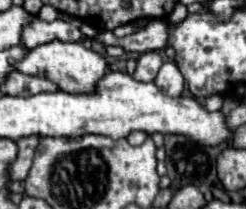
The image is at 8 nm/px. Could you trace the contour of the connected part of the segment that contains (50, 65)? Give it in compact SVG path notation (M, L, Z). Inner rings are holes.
M50 41L48 45L38 45L36 49L30 49L24 59L16 61L16 71L26 75L44 75L68 93L90 93L94 91L96 81L108 71L108 67L102 55L86 49L82 43Z

